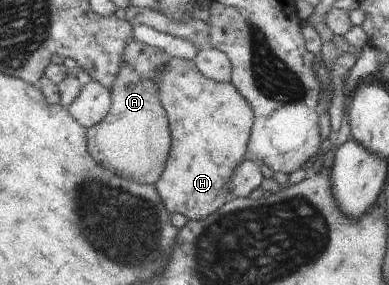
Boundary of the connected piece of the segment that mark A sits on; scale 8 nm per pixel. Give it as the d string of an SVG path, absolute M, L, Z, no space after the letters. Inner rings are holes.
M131 41L125 49L119 77L111 89L111 111L99 125L88 129L89 149L95 161L140 184L154 186L161 179L172 149L170 117L159 99L157 87L163 69L169 65L169 57L155 46Z

